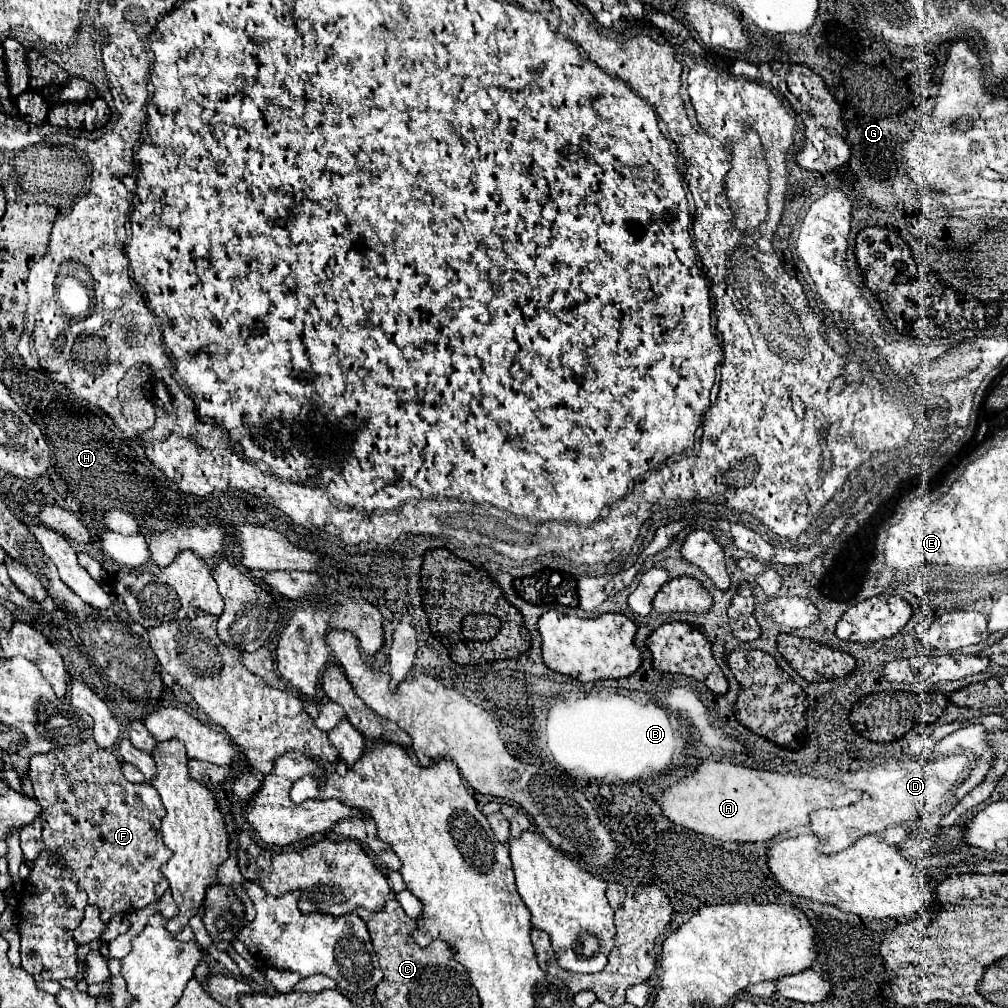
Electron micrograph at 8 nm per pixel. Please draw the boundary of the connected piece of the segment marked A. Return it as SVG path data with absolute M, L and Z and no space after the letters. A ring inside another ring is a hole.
M702 764L692 776L666 788L656 802L668 820L696 834L722 842L766 842L790 828L806 826L810 812L848 806L858 796L860 792L824 778L764 772L734 764Z

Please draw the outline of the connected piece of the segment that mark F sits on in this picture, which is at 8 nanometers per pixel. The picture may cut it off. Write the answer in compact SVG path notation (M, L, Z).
M90 738L78 746L66 746L46 756L32 756L28 772L34 784L34 798L42 806L40 822L44 826L42 836L46 850L50 852L50 864L56 864L56 860L62 858L62 868L66 866L74 872L78 888L88 894L88 904L100 908L104 924L108 924L116 914L130 914L156 902L168 890L162 864L172 856L172 852L162 844L160 822L166 812L156 788L148 782L128 782L120 766L122 764L112 750L98 748L96 740Z

